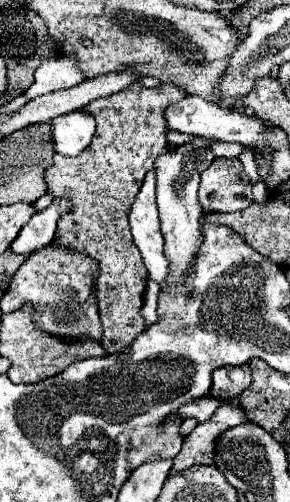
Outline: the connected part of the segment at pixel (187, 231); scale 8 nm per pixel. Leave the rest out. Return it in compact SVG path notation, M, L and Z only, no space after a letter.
M194 136L190 144L182 144L176 148L168 148L166 154L158 156L154 162L154 172L156 172L156 200L158 200L158 210L160 210L160 222L162 222L162 234L164 234L164 252L170 260L170 276L168 282L182 282L182 276L190 262L194 260L198 246L202 244L202 234L200 234L200 216L202 208L196 200L198 184L200 184L200 174L206 170L212 160L214 152L210 150L210 144L216 140Z

